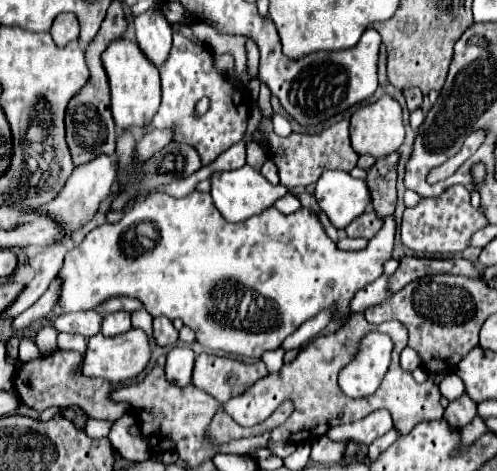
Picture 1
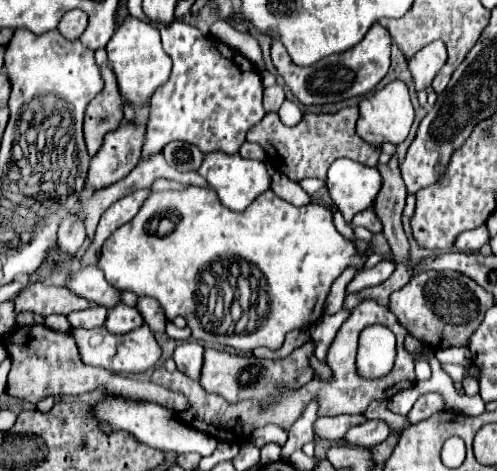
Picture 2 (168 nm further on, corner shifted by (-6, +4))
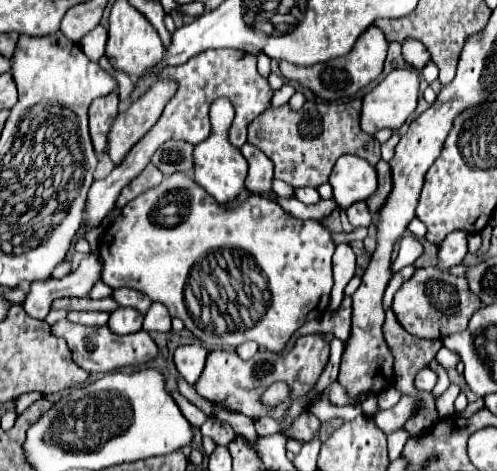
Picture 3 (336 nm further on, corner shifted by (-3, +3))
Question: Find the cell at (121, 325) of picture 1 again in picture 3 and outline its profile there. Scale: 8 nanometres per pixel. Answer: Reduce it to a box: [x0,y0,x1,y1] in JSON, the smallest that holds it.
[107,307,143,335]

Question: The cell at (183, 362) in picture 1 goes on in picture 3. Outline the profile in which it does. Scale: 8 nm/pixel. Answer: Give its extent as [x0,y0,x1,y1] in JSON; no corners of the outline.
[175,345,207,385]

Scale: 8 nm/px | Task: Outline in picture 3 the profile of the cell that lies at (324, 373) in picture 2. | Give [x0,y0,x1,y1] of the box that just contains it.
[325,381,357,405]

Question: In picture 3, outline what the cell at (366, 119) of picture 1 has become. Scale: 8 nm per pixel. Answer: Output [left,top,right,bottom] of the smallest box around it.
[361,69,419,135]

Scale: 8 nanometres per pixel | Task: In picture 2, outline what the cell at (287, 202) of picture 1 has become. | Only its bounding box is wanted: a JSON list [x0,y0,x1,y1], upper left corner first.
[270,172,312,206]

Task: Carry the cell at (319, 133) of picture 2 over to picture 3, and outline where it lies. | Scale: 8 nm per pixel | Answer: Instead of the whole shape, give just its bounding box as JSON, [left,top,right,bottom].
[249,99,381,187]

